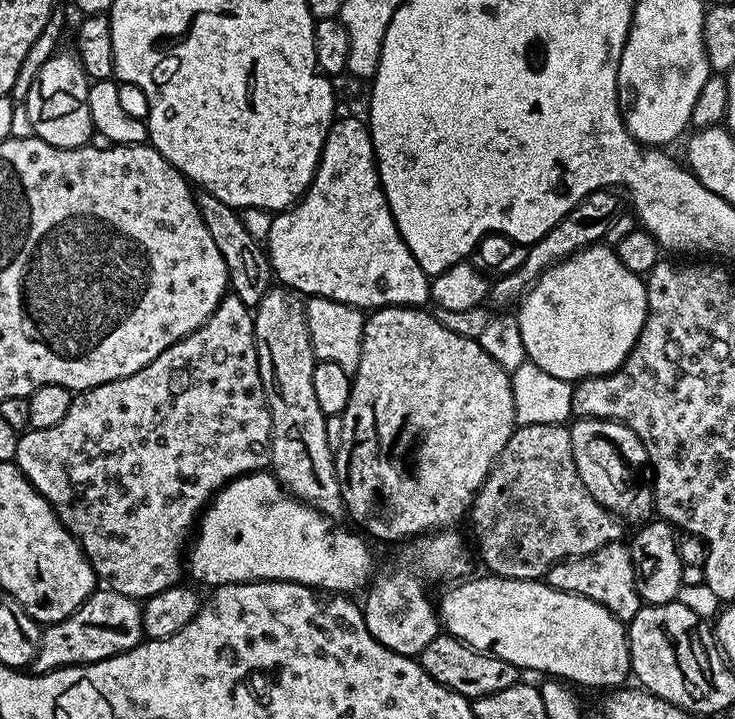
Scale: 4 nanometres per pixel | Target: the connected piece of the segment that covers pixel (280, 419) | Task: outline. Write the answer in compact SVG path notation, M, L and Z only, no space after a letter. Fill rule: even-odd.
M273 286L260 300L254 309L252 325L256 335L256 353L258 354L258 370L262 378L262 386L266 394L266 402L270 410L272 423L272 462L271 471L287 491L297 499L324 513L329 518L336 518L346 508L346 488L342 483L342 472L336 469L334 445L327 441L326 417L322 414L322 406L318 406L318 398L314 398L314 366L318 363L312 352L310 334L306 326L304 313L305 301L291 288Z

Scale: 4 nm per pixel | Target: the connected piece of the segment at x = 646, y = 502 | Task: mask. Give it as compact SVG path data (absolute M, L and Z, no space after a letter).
M580 418L575 423L570 428L572 453L578 474L582 482L586 482L586 490L590 490L601 506L625 521L647 521L654 512L656 485L651 460L635 432L612 420Z

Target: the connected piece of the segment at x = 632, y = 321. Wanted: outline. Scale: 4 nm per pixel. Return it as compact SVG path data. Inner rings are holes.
M598 243L547 268L524 293L514 315L522 334L527 359L554 378L579 382L589 376L609 376L620 369L646 322L648 286L637 273L622 266L615 247Z

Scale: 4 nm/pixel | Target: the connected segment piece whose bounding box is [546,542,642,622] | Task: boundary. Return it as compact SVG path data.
M617 542L599 548L588 556L581 556L574 560L564 560L548 571L547 584L563 592L574 592L577 596L585 596L596 600L602 606L611 610L619 620L629 621L638 614L642 607L640 591L636 585L636 560L631 547L627 543Z

